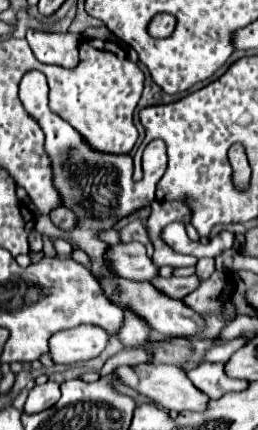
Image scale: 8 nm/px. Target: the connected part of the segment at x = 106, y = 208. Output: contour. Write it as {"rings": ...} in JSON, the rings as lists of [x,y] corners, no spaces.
{"rings":[[[38,70],[26,72],[19,84],[18,95],[26,112],[40,122],[46,134],[44,150],[50,158],[50,166],[54,168],[54,188],[58,188],[58,192],[62,194],[62,206],[76,214],[76,224],[70,230],[62,230],[60,226],[56,226],[50,220],[50,216],[40,216],[36,222],[36,230],[46,236],[68,240],[80,250],[84,250],[90,256],[92,272],[96,272],[98,276],[114,274],[110,272],[110,268],[106,268],[106,260],[102,260],[102,252],[106,252],[110,244],[100,240],[100,234],[116,228],[116,224],[122,218],[130,216],[132,212],[144,206],[150,206],[156,200],[154,184],[132,180],[132,156],[130,154],[98,152],[90,146],[84,146],[84,142],[80,142],[82,136],[78,136],[76,128],[72,128],[66,120],[62,120],[58,114],[54,114],[48,108],[48,84],[42,72]]]}

